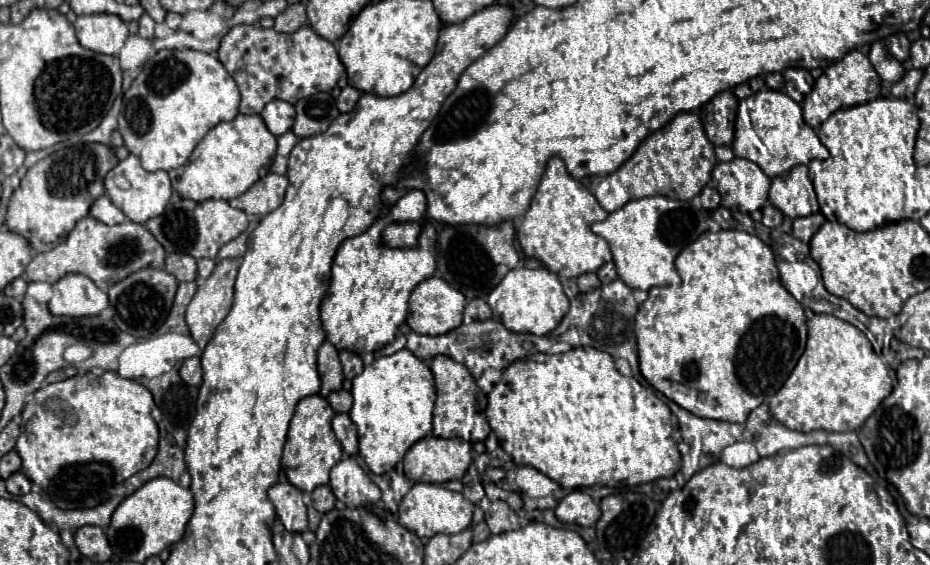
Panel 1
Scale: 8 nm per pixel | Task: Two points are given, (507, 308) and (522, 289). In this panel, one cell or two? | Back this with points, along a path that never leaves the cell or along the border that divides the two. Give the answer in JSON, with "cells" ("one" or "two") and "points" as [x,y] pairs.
{"cells":"one","points":[[513,307]]}

